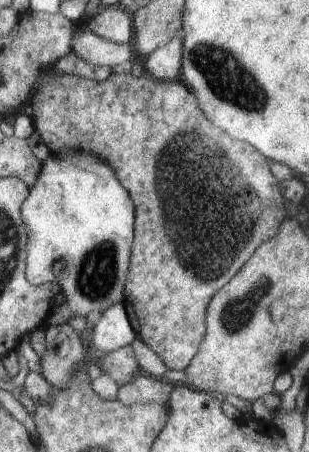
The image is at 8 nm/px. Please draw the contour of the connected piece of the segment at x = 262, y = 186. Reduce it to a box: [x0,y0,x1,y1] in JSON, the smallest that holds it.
[28,73,288,371]

